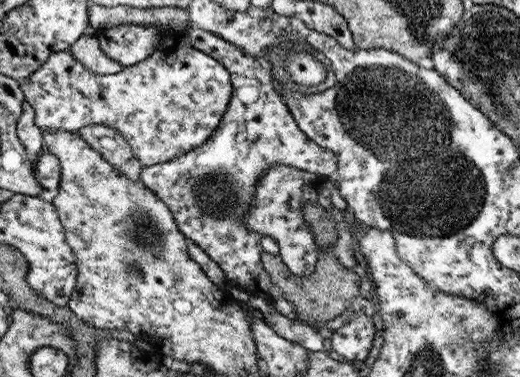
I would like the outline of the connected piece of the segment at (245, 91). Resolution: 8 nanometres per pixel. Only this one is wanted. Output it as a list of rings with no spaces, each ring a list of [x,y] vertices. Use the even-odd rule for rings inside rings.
[[[191,28],[188,31],[191,42],[195,47],[218,59],[230,71],[230,78],[233,82],[233,98],[221,120],[221,124],[211,133],[207,141],[203,142],[197,149],[182,154],[181,157],[143,168],[141,181],[147,187],[150,187],[170,208],[186,239],[203,248],[207,256],[221,266],[221,269],[227,275],[227,283],[235,283],[241,289],[247,290],[251,297],[262,296],[283,316],[291,320],[301,320],[303,317],[299,318],[294,303],[283,296],[283,292],[275,286],[263,266],[263,235],[247,228],[243,224],[243,218],[250,210],[258,180],[272,166],[277,164],[293,166],[298,167],[299,170],[332,177],[338,169],[338,158],[333,151],[313,142],[298,126],[294,115],[290,113],[289,106],[278,94],[271,69],[259,57],[246,54],[241,47],[227,42],[225,38],[213,34],[211,31],[197,28]]]

